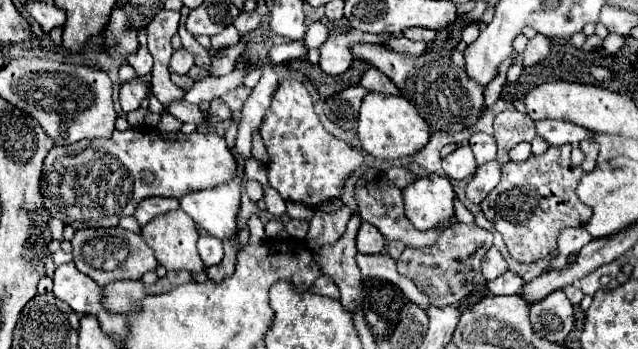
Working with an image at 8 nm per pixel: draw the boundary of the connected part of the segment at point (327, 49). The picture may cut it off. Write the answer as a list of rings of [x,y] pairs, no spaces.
[[[350,30],[346,34],[334,34],[330,36],[322,48],[320,48],[320,70],[324,74],[330,74],[330,76],[338,76],[338,74],[344,74],[348,70],[348,66],[352,64],[352,52],[350,52],[350,46],[356,44],[356,42],[380,42],[380,40],[390,40],[392,36],[390,34],[366,34],[366,32],[360,32],[360,30]]]

